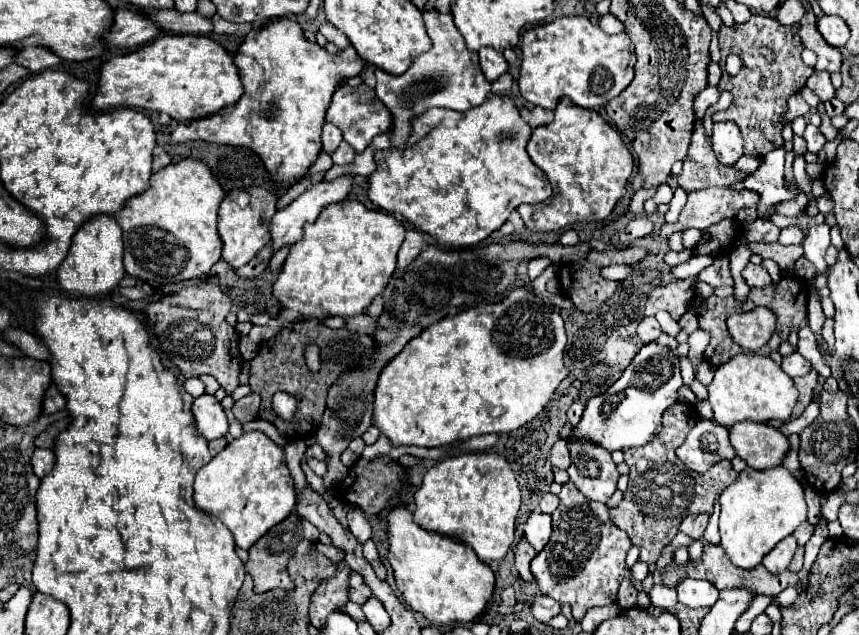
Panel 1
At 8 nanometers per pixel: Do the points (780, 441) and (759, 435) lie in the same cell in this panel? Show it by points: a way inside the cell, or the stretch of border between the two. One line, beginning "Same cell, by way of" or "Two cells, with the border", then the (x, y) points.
Same cell, by way of (770, 439)

